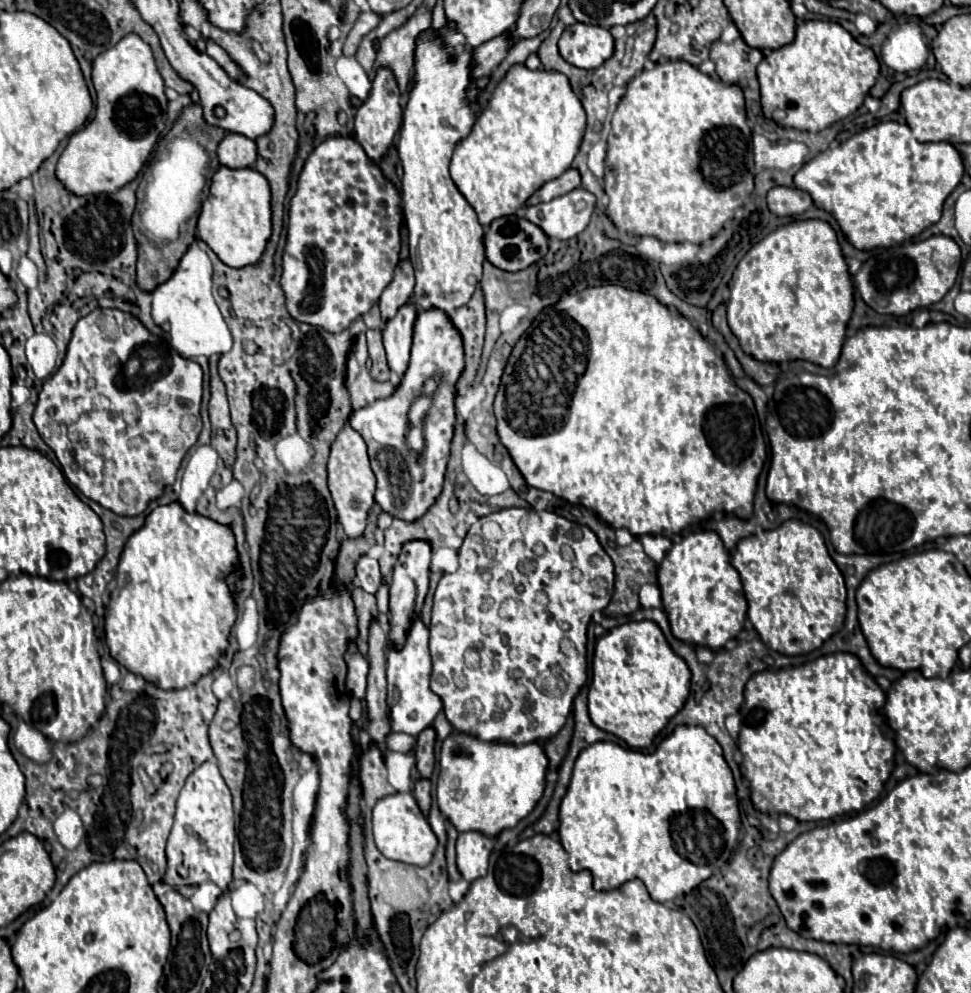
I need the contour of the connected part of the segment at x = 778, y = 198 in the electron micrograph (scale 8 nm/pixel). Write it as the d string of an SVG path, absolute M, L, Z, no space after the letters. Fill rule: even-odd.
M775 186L767 194L767 206L777 216L799 216L813 204L811 196L797 188Z

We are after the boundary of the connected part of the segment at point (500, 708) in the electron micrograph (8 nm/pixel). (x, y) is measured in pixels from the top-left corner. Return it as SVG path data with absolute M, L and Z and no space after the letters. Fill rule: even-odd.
M507 508L479 518L459 550L459 570L439 580L429 627L429 650L433 658L431 690L443 700L443 710L451 726L483 742L523 746L551 740L565 726L573 698L587 680L587 624L595 610L599 612L609 604L613 578L613 562L587 526L551 512L535 512L533 508ZM485 522L495 522L499 527L487 532ZM507 598L519 600L525 606L525 614L513 618L499 616L499 608ZM467 650L481 650L483 660L469 666L465 662ZM557 664L569 676L569 686L561 696L551 698L535 686L535 680L541 672ZM491 716L499 716L501 722L495 726L489 724Z

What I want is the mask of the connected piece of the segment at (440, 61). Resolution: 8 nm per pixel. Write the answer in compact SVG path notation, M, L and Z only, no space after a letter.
M445 22L439 32L433 28L423 30L415 46L413 88L407 92L397 144L403 164L401 194L409 230L409 252L417 280L413 300L421 310L433 306L449 314L469 302L481 280L481 264L485 260L483 226L449 176L455 144L471 132L481 112L481 88L471 78L473 46L467 44L455 22Z

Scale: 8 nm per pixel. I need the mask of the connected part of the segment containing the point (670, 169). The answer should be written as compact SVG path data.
M663 62L655 64L653 70L645 70L635 80L627 84L627 94L621 98L617 104L617 110L611 118L611 132L607 138L607 160L605 160L605 194L609 196L607 212L611 222L619 232L627 232L633 236L653 236L661 242L691 242L691 244L703 244L711 236L715 236L723 224L733 218L733 212L743 206L745 198L753 190L753 150L751 150L751 130L747 126L747 116L745 116L745 102L743 102L743 92L739 86L727 86L719 82L713 76L707 76L699 72L695 66L687 62Z

